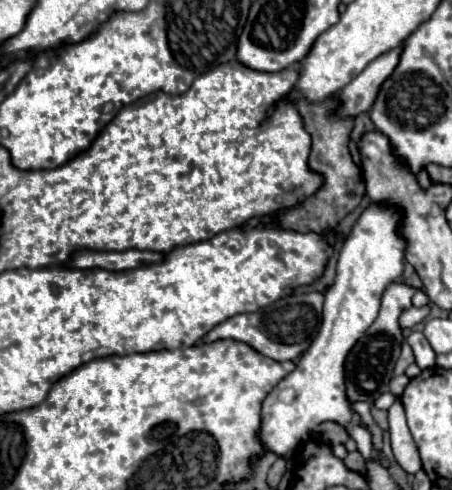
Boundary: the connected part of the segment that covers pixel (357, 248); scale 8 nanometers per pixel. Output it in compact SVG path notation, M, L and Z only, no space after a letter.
M372 204L364 210L352 232L346 236L344 246L338 254L336 280L324 294L324 320L318 336L298 360L294 372L290 372L274 386L274 390L266 398L266 404L262 402L262 420L258 434L262 452L250 458L252 464L260 462L270 452L286 456L288 452L300 448L308 440L308 432L312 432L318 424L332 420L348 430L348 434L356 440L358 452L366 462L378 460L384 468L390 468L390 462L384 452L374 448L372 434L360 426L358 414L352 410L352 404L346 402L342 366L346 354L350 352L350 346L358 342L358 338L378 316L384 288L398 280L402 276L402 270L402 238L394 234L394 218L390 218L386 210L378 210L378 206Z

